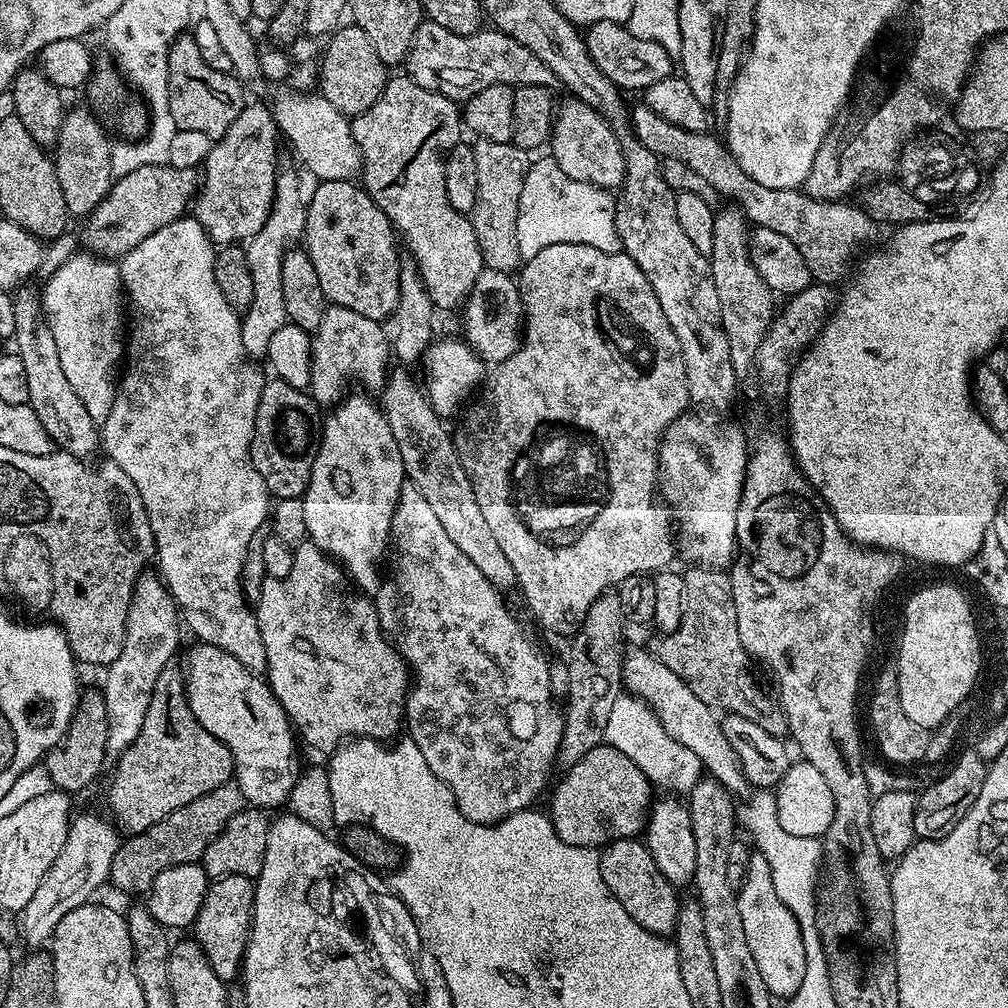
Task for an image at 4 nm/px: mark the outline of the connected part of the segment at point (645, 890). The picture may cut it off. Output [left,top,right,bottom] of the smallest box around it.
[600,838,682,938]

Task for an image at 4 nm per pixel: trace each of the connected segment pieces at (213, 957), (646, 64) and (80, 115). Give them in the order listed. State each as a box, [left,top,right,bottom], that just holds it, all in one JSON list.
[[194,876,256,982],[583,22,674,94],[53,108,112,217]]

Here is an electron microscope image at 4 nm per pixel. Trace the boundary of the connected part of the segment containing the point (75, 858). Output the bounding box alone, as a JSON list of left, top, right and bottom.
[18,815,122,950]

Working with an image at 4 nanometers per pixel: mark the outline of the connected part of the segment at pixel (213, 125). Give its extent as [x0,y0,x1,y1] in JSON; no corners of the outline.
[168,32,246,142]

